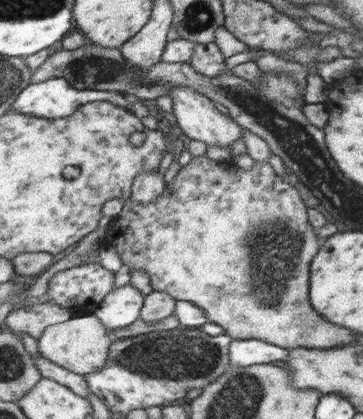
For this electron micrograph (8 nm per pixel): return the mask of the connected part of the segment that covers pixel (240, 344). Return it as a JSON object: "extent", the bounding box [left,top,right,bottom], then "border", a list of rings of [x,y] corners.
{"extent":[230,339,288,367],"border":[[[235,339],[231,343],[230,366],[250,367],[288,360],[288,349],[259,339]]]}

